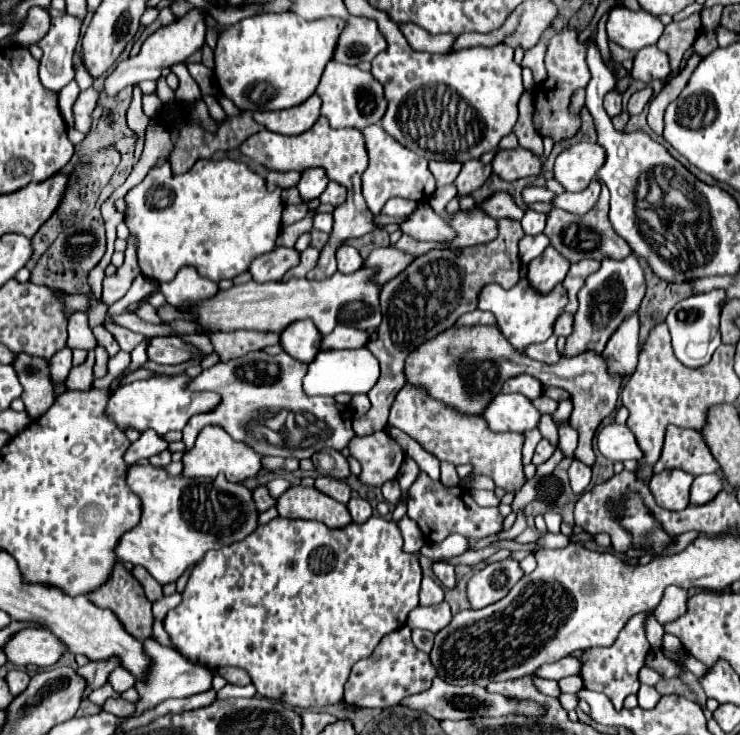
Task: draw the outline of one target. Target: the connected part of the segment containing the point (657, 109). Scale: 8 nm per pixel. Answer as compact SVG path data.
M695 54L695 56L687 62L685 70L683 70L679 76L675 76L667 86L663 86L663 90L649 102L649 114L647 114L647 120L649 120L651 130L653 130L657 136L663 134L663 114L665 114L667 106L681 94L681 90L685 88L685 84L687 84L689 78L691 78L695 66L699 64L699 60L701 60L701 56Z

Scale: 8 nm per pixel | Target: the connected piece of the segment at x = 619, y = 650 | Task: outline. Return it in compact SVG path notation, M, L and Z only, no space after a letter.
M643 612L637 614L629 620L629 624L621 630L617 642L609 648L589 648L589 652L583 652L583 656L579 658L583 662L581 668L581 678L583 678L583 688L587 690L595 690L595 692L603 692L617 710L623 708L623 700L629 694L637 694L639 690L639 670L645 666L645 656L649 654L651 646L647 642L645 636L645 622L647 616L651 616L653 612Z

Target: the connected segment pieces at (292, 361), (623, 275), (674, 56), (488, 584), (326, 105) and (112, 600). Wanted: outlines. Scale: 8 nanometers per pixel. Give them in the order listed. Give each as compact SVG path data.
M249 352L241 358L219 362L213 368L203 370L197 378L193 378L191 388L195 390L213 390L217 394L221 394L221 404L207 414L199 414L193 416L187 426L183 428L183 444L185 444L185 452L189 448L193 448L201 428L209 426L209 424L221 424L235 440L243 440L249 442L257 452L265 454L265 456L295 456L299 460L303 458L311 458L315 452L321 450L321 446L311 446L311 448L297 448L297 450L289 450L289 448L281 448L281 446L273 446L267 442L255 442L253 438L249 438L247 434L247 424L255 418L261 416L263 412L271 412L271 414L279 414L281 410L289 410L289 412L311 412L317 420L323 420L331 434L327 438L327 448L333 450L345 450L349 446L349 440L353 440L355 432L351 428L353 422L353 410L347 404L339 404L335 398L331 396L307 396L303 392L303 378L307 372L307 364L289 356L289 354L279 354L279 356L271 356L265 352Z
M635 254L627 256L625 260L605 258L601 262L601 268L585 280L585 286L581 288L581 292L577 296L579 310L575 312L573 334L567 336L563 356L573 358L591 348L593 348L593 352L601 354L609 336L621 326L621 322L639 310L643 296L645 296L645 272L639 264L639 258Z
M699 12L691 14L689 18L681 22L671 22L669 26L665 26L665 32L659 38L657 46L659 50L669 54L673 70L679 68L683 54L695 44L699 34L701 34L701 14Z
M507 558L501 562L487 564L483 570L475 572L467 586L467 596L471 602L471 608L485 608L493 602L499 602L507 596L507 592L517 584L517 580L523 576L523 570L517 560Z
M331 60L321 76L317 94L323 100L321 114L329 118L333 128L357 128L363 130L369 124L379 124L381 116L385 114L387 100L383 96L383 86L373 78L371 72L363 72L357 66L341 64Z
M117 562L113 576L99 590L89 594L95 606L109 608L121 620L125 630L137 640L153 638L153 614L151 602L147 600L137 578Z

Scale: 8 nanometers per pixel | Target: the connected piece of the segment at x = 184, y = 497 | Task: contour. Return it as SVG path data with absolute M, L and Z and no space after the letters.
M129 466L129 488L143 502L143 516L135 530L121 536L115 554L121 562L143 566L161 582L161 586L177 582L183 572L199 564L207 550L225 548L253 534L259 526L259 512L253 504L251 490L243 484L233 484L225 476L189 478L169 476L163 468Z

